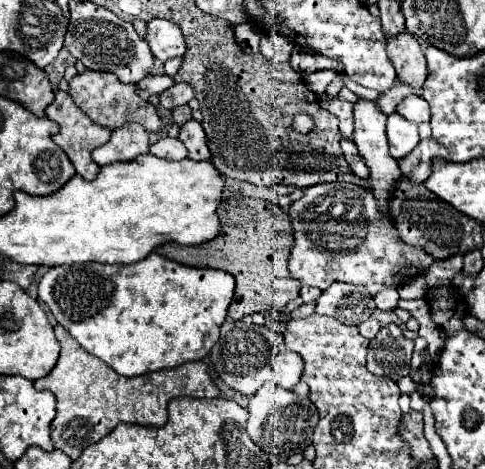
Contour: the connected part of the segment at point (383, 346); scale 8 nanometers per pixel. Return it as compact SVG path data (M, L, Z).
M389 324L369 342L367 368L375 376L399 380L409 374L411 354L413 342L403 336L403 330L397 324Z

